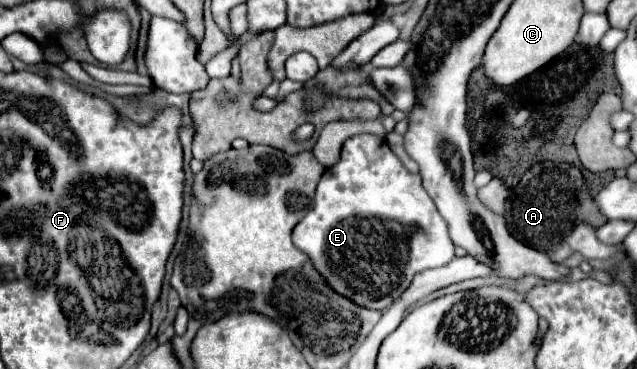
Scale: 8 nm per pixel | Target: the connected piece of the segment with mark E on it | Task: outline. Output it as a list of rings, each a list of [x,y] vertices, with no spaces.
[[[358,135],[344,143],[340,161],[324,171],[316,187],[314,207],[294,227],[292,243],[310,257],[314,269],[338,295],[372,311],[392,305],[416,273],[442,267],[454,257],[454,243],[448,239],[446,223],[424,191],[420,175],[408,173],[386,141],[372,135]]]

